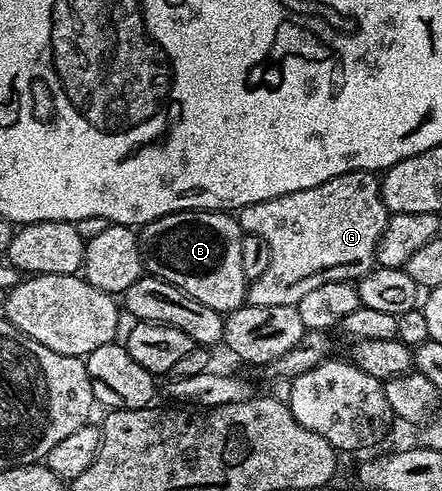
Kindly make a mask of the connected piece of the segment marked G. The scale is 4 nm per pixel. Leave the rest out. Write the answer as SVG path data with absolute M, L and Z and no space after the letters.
M375 172L338 174L322 186L270 198L258 206L264 241L270 246L270 266L262 278L248 284L247 303L254 306L295 306L310 290L326 282L356 282L376 264L376 247L388 225L389 210L382 202L380 180Z

